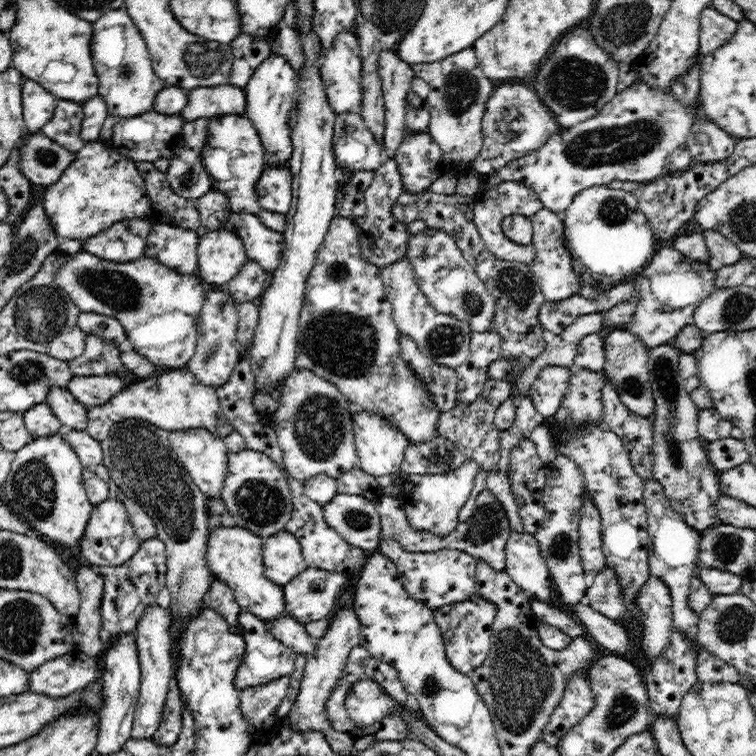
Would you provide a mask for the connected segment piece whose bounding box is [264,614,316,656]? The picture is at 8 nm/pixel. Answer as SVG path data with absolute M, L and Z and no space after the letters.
M284 614L280 618L276 618L276 620L270 620L270 622L264 623L268 625L270 633L288 646L288 648L291 648L297 656L312 655L312 652L314 652L315 640L310 637L305 625L301 622Z

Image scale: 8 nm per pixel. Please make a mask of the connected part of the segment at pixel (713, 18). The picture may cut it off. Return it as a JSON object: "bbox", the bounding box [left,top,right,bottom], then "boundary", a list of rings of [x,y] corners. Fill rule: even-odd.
{"bbox":[699,6,738,55],"boundary":[[[711,6],[701,12],[701,31],[699,32],[699,51],[708,55],[726,44],[737,32],[738,21],[720,14]]]}

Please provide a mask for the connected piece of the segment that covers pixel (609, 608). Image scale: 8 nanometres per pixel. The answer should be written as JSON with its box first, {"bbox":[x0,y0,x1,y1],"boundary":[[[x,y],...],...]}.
{"bbox":[585,566,627,621],"boundary":[[[604,566],[600,569],[594,576],[593,584],[585,591],[585,601],[592,610],[614,621],[627,611],[618,575],[612,567]]]}

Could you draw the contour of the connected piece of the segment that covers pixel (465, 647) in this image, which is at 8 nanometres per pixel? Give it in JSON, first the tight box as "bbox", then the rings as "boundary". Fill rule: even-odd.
{"bbox":[434,592,498,675],"boundary":[[[476,592],[462,602],[446,604],[446,606],[434,610],[435,621],[442,633],[447,660],[458,672],[468,675],[481,666],[488,657],[492,622],[494,622],[496,612],[498,612],[496,604],[490,603]]]}

